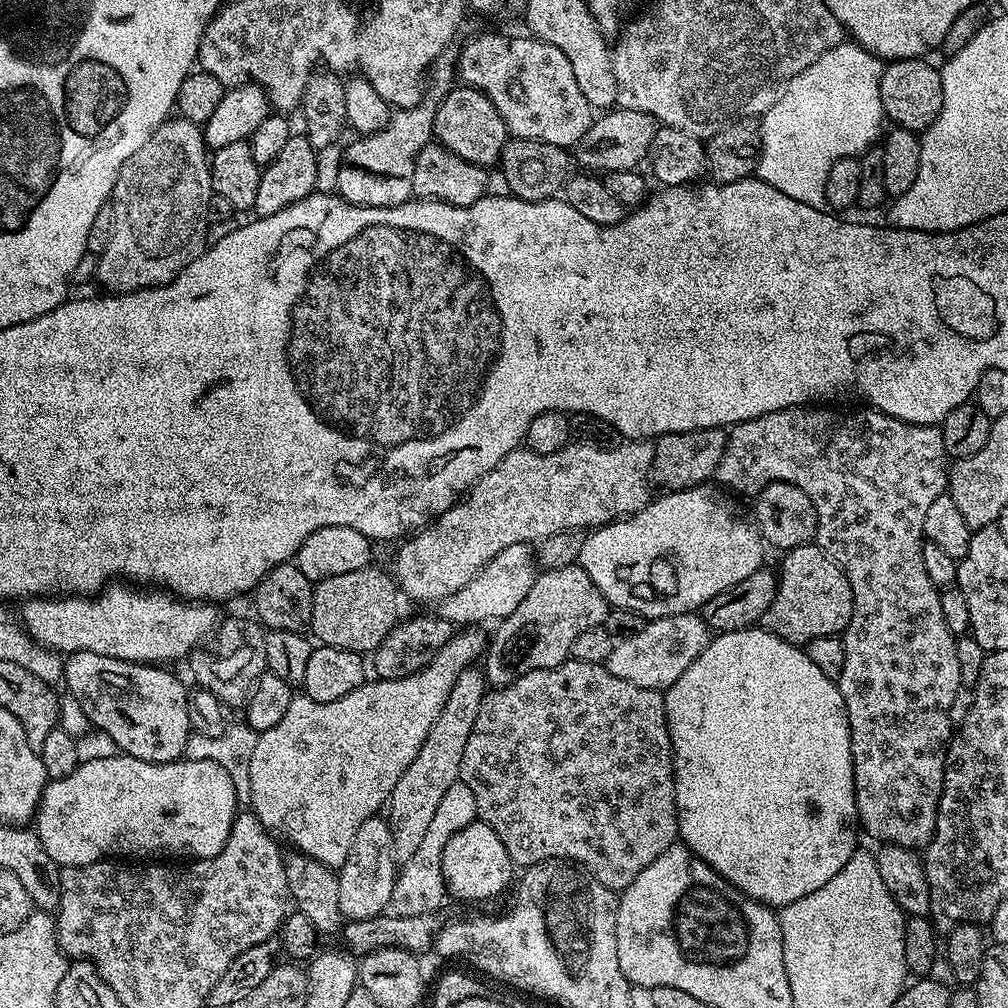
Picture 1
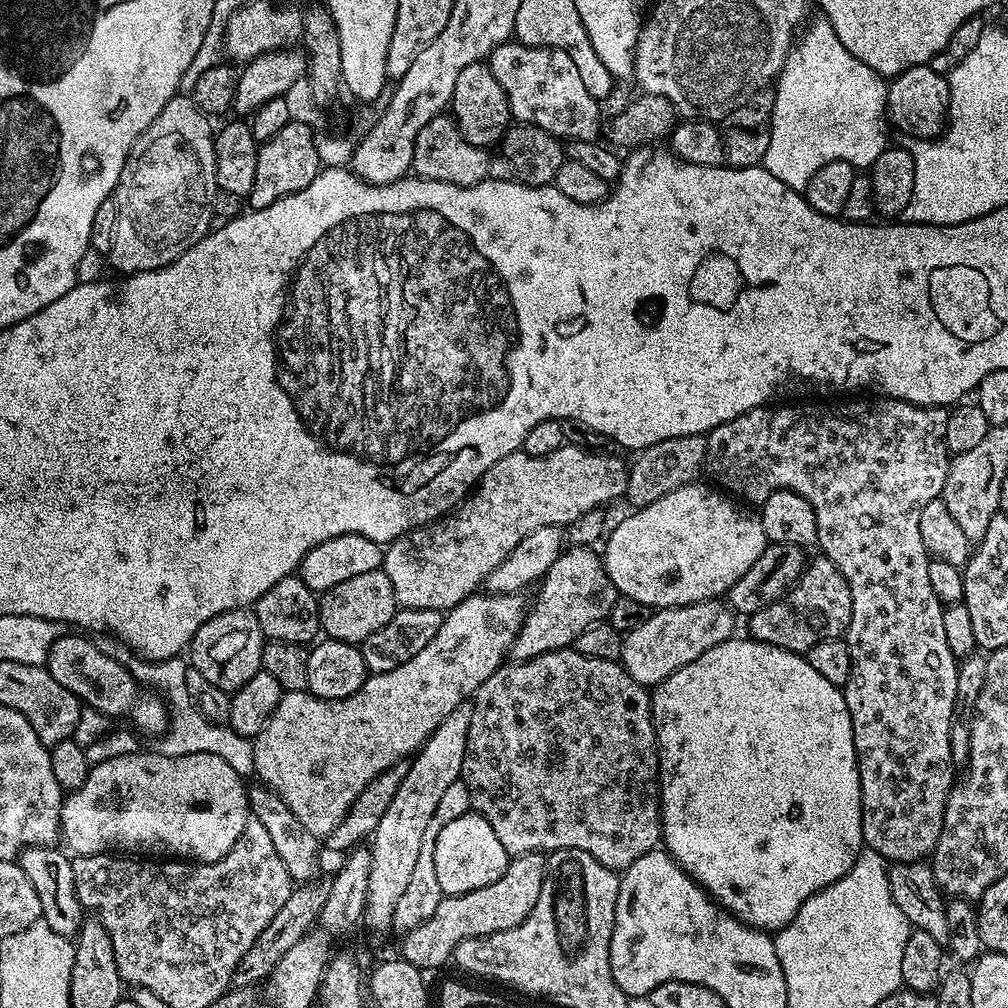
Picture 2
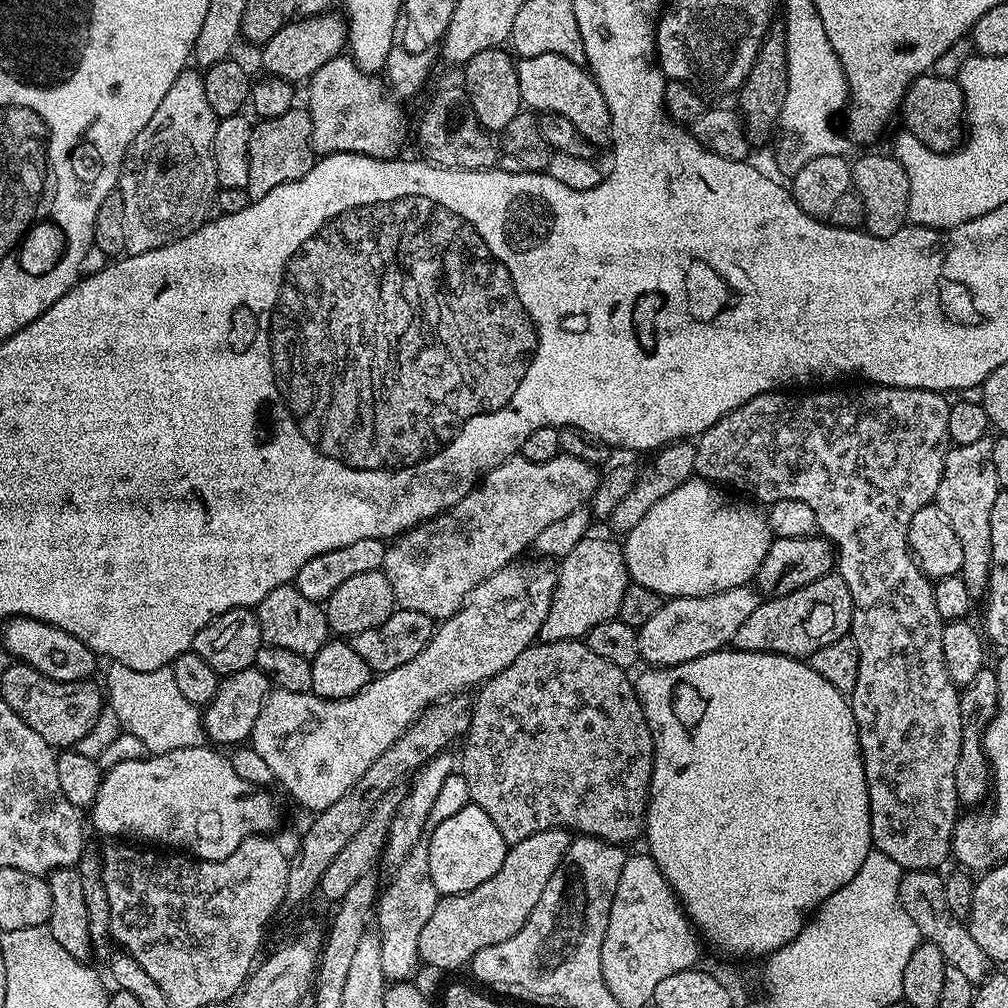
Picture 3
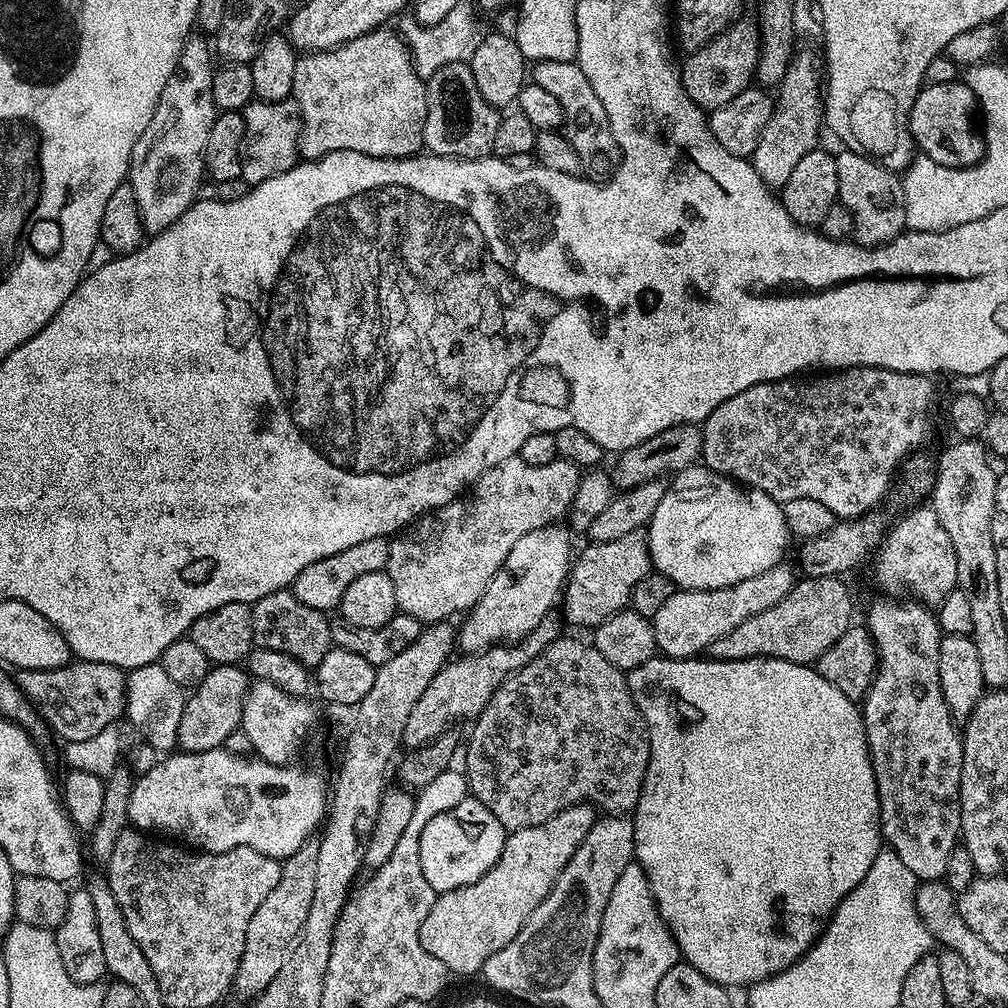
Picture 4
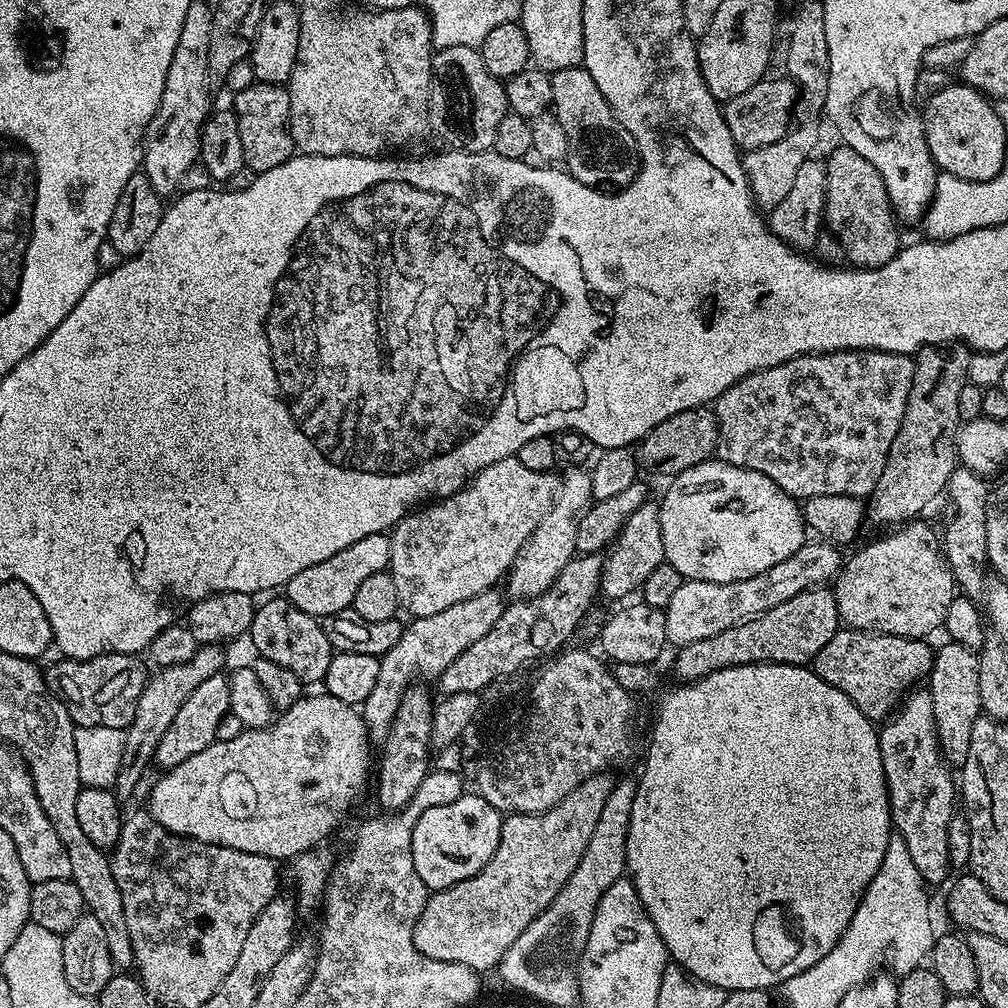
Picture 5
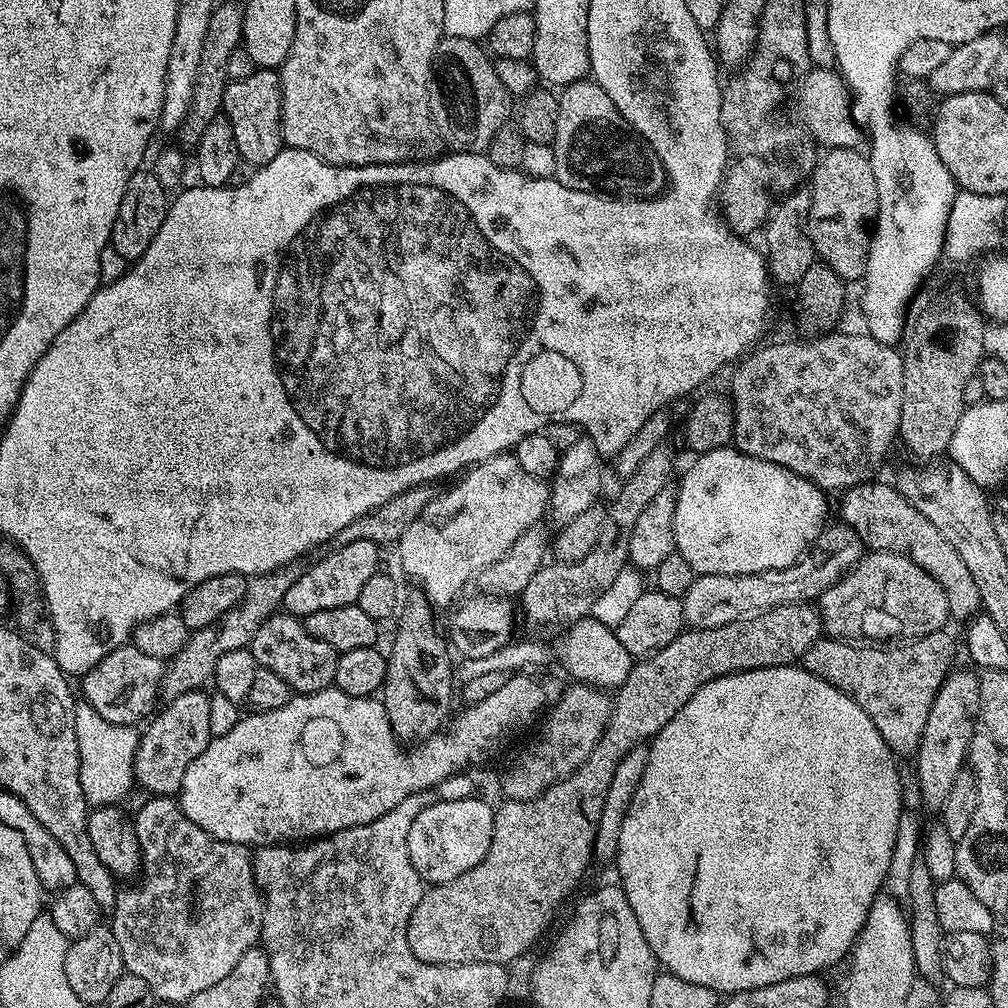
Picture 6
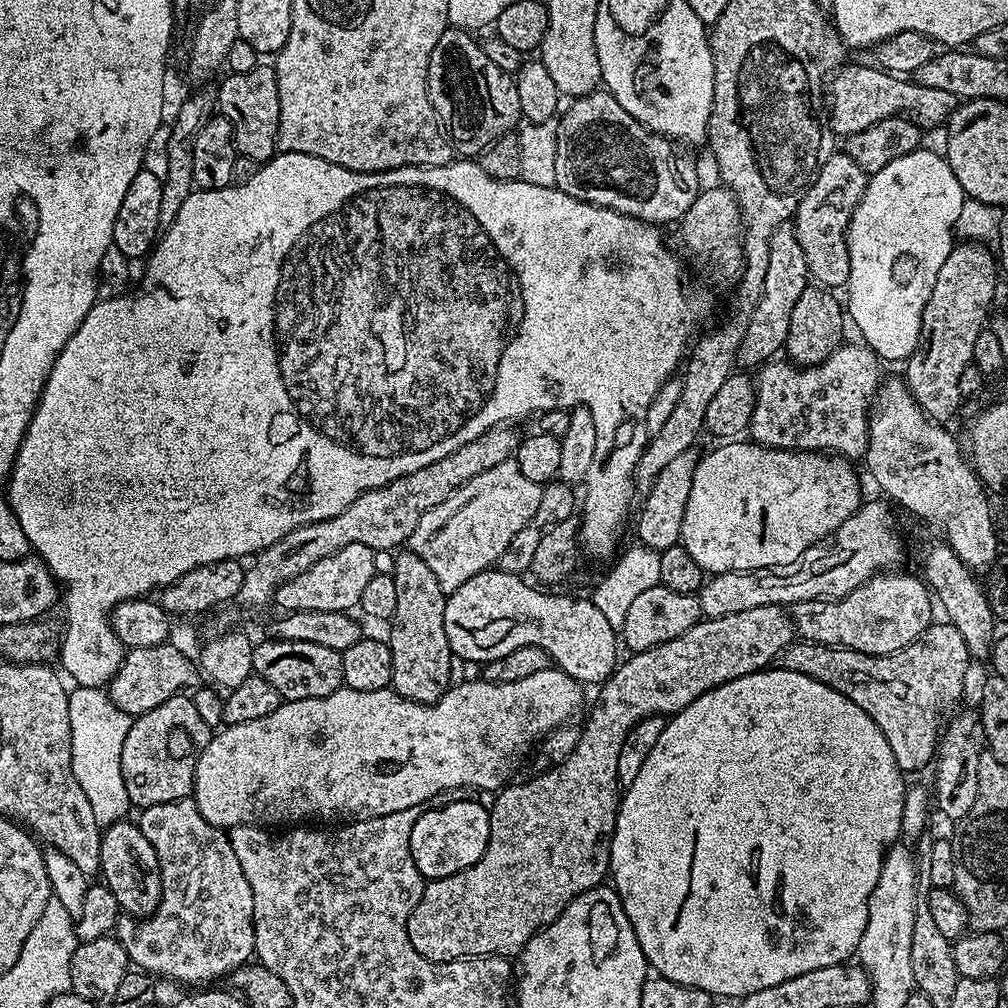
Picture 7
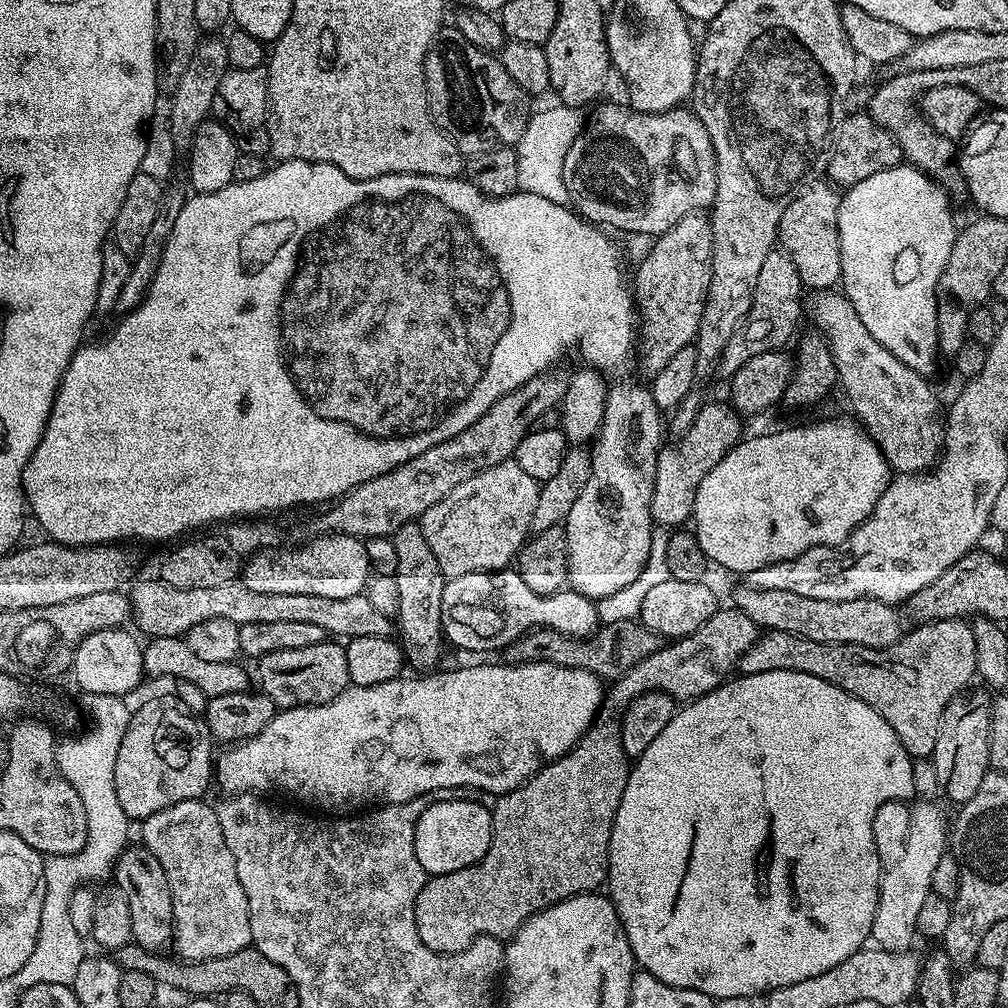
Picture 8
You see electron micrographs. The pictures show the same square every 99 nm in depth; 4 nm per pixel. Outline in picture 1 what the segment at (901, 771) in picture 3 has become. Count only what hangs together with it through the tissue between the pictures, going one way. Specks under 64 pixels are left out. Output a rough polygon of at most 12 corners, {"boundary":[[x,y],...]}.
{"boundary":[[832,406],[727,429],[717,485],[798,486],[854,610],[856,814],[934,834],[960,689],[922,567],[935,424]]}

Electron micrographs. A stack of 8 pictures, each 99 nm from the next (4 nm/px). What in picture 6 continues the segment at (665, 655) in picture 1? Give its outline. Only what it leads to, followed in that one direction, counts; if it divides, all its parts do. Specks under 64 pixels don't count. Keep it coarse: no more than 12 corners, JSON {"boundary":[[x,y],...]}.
{"boundary":[[825,527],[790,566],[697,575],[689,629],[730,626],[812,602],[862,555],[851,528]]}

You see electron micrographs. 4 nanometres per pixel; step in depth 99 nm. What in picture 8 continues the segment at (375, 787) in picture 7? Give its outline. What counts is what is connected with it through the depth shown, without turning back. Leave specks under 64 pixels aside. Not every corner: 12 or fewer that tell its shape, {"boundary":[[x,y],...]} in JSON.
{"boundary":[[472,664],[277,711],[221,793],[328,814],[503,794],[572,751],[601,677]]}

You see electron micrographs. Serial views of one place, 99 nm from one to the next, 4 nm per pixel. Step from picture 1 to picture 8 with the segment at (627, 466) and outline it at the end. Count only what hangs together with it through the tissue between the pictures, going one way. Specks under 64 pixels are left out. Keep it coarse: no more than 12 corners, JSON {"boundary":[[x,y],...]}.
{"boundary":[[511,459],[418,523],[445,578],[507,569],[541,481]]}

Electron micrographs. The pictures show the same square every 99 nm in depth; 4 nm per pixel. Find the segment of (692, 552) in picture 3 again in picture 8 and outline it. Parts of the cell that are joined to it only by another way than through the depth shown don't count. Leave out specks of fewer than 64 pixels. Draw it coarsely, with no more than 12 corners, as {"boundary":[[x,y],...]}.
{"boundary":[[852,418],[735,444],[692,520],[747,574],[844,543],[890,469]]}

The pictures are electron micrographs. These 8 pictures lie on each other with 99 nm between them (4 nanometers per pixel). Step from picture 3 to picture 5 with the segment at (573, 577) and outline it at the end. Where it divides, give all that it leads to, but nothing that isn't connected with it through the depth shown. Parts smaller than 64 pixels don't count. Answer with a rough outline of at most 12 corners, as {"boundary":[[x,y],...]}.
{"boundary":[[660,506],[624,521],[600,592],[620,600],[665,563]]}

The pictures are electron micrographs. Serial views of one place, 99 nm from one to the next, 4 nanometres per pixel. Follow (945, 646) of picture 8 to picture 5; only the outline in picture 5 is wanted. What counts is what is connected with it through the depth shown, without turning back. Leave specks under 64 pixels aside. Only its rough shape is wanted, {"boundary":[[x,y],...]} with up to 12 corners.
{"boundary":[[841,627],[810,667],[883,722],[932,671],[924,638]]}

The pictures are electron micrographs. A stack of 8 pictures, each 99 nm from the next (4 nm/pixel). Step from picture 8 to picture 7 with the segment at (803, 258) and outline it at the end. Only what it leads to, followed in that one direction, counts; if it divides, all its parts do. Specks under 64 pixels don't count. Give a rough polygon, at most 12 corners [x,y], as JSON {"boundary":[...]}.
{"boundary":[[833,151],[796,207],[808,275],[850,278],[848,223],[869,174]]}

